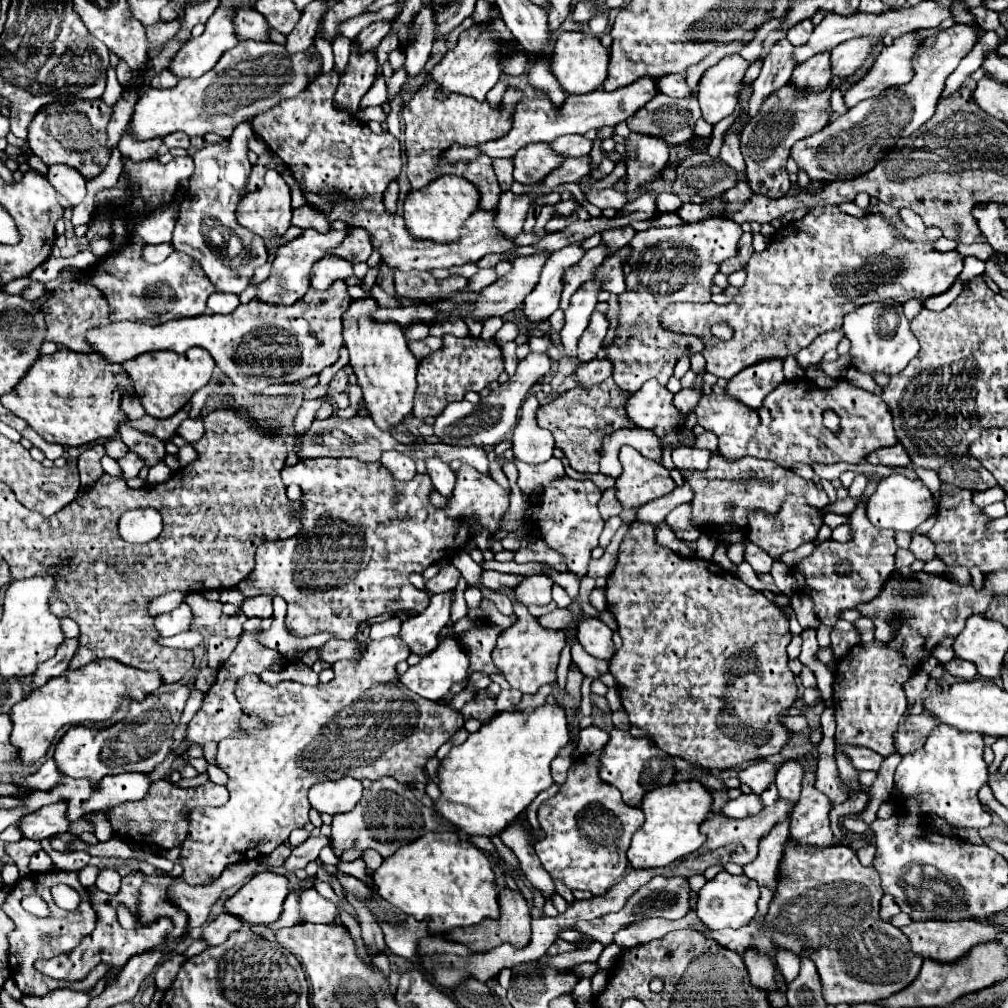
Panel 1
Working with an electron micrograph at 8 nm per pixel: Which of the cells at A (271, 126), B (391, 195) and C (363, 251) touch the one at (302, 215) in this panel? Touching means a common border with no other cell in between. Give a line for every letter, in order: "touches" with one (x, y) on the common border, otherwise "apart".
A: touches (321, 210)
B: apart
C: apart

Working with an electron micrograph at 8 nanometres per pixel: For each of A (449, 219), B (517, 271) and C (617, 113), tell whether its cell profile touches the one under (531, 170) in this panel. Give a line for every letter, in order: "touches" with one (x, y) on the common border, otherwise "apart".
A: apart
B: apart
C: touches (528, 144)

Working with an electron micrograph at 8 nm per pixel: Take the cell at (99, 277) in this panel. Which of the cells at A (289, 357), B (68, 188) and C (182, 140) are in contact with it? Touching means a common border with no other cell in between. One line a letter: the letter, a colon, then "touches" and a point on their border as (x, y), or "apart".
A: touches (158, 324)
B: apart
C: apart

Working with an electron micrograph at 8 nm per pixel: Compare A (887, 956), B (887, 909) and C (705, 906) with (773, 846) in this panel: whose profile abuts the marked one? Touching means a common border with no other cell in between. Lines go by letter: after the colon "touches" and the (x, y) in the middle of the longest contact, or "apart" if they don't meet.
A: touches (778, 864)
B: apart
C: touches (751, 879)

